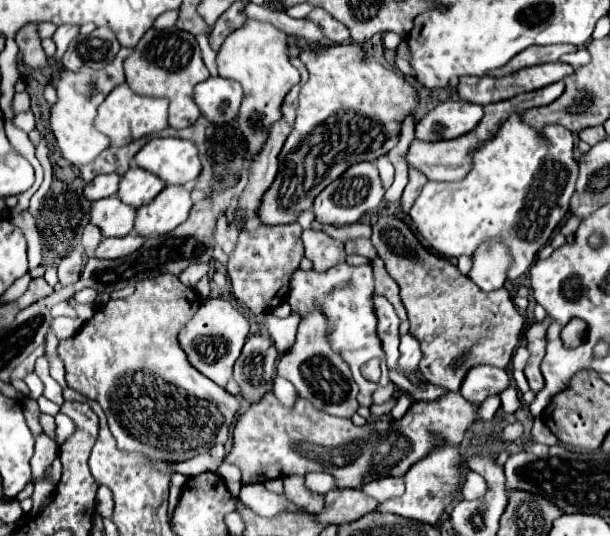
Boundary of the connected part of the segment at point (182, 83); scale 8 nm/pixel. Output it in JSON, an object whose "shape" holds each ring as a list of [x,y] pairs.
{"shape":[[[150,27],[144,37],[134,47],[134,53],[124,61],[126,85],[144,97],[166,97],[170,101],[168,125],[174,129],[190,127],[198,117],[200,109],[192,99],[192,89],[196,83],[208,79],[208,69],[200,57],[200,47],[188,31],[176,27],[154,29]]]}

